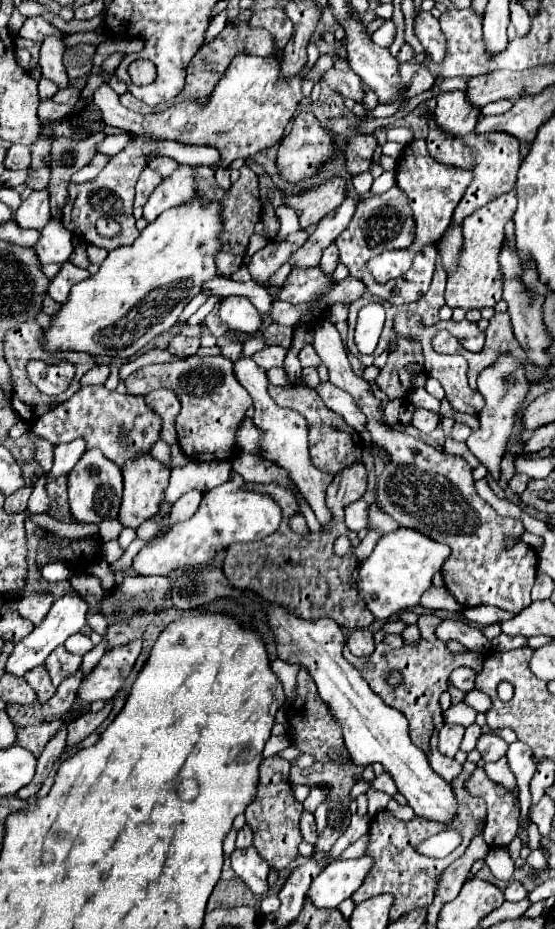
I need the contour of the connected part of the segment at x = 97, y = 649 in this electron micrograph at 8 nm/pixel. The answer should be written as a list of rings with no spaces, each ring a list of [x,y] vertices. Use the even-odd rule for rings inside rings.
[[[101,641],[101,643],[99,643],[99,645],[95,645],[87,655],[83,655],[81,671],[83,671],[85,675],[89,675],[89,673],[91,673],[91,669],[93,669],[93,667],[99,663],[99,659],[105,655],[105,651],[107,651],[107,649],[105,649],[105,645],[107,645],[107,643],[105,643],[105,641]]]

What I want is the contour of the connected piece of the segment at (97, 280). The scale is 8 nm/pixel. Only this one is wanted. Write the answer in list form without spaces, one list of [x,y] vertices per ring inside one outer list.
[[[199,195],[187,205],[169,209],[161,213],[131,247],[119,247],[109,251],[107,259],[101,263],[99,271],[89,279],[71,287],[69,299],[61,305],[61,309],[51,317],[51,325],[41,329],[41,345],[45,351],[81,351],[89,355],[109,355],[113,359],[129,359],[139,353],[145,343],[153,337],[169,331],[183,307],[201,291],[203,281],[217,277],[215,273],[215,253],[221,249],[217,241],[223,223],[219,219],[221,205],[219,203],[199,203]]]

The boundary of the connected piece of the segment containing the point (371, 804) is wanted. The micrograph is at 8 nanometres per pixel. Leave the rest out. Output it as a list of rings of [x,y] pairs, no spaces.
[[[370,788],[366,792],[366,797],[368,799],[367,813],[371,818],[373,818],[378,812],[385,810],[388,802],[391,800],[389,795],[373,788]]]

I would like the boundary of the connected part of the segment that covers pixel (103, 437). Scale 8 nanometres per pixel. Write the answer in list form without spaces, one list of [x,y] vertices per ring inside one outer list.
[[[87,385],[81,387],[69,401],[55,407],[55,411],[45,413],[31,425],[31,433],[51,441],[53,445],[69,443],[73,439],[83,437],[89,447],[97,447],[103,455],[123,469],[127,459],[135,459],[135,455],[151,453],[153,445],[159,441],[161,419],[139,395],[123,395],[117,391],[109,391],[103,385]]]

